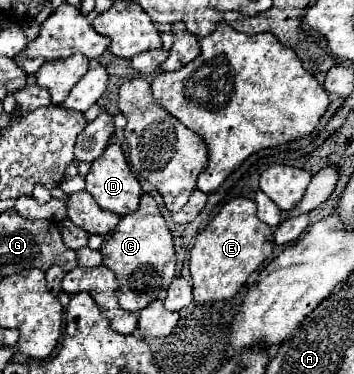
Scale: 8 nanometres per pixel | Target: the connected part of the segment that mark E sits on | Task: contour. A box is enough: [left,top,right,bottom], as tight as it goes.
[189,198,273,302]

